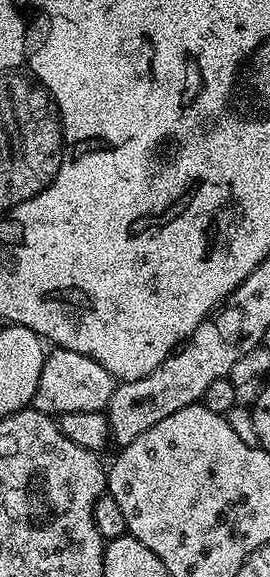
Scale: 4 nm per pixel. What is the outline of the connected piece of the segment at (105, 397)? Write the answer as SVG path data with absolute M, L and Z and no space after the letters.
M63 347L51 350L40 373L40 385L34 394L33 410L47 413L80 413L81 411L105 411L110 404L116 380L92 357L69 351Z

